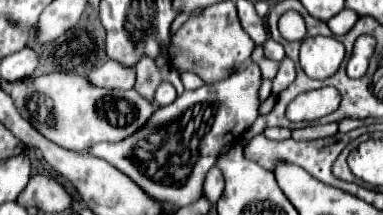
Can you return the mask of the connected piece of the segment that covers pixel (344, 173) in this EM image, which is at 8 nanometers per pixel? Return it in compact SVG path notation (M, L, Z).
M344 148L344 152L338 156L338 160L336 160L336 164L334 164L334 174L336 174L338 178L346 180L346 182L354 182L354 180L356 180L354 174L350 172L348 164L346 164L346 156L348 156L350 150L352 150L352 148Z

